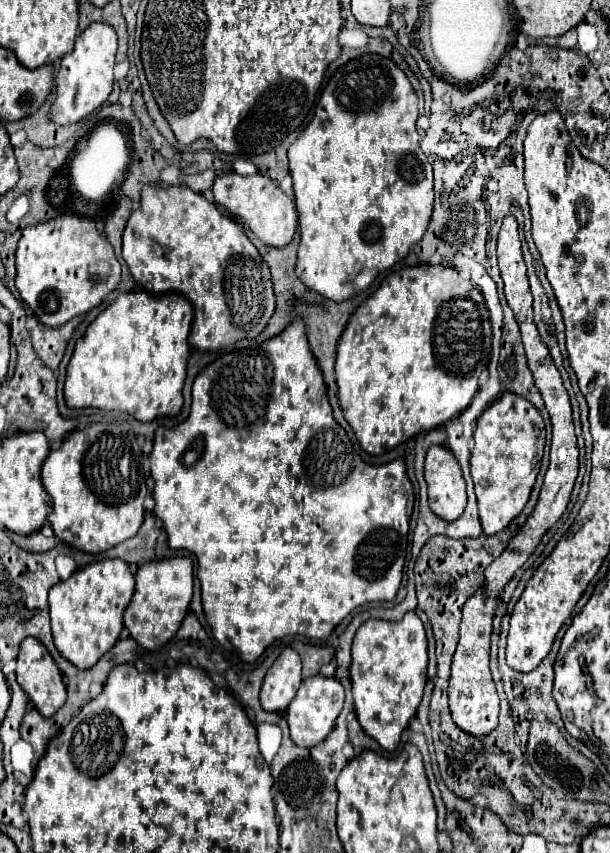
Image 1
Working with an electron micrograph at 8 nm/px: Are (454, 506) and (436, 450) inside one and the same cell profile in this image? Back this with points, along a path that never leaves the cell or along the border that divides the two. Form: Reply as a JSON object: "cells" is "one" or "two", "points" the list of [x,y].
{"cells":"one","points":[[454,497],[447,464]]}

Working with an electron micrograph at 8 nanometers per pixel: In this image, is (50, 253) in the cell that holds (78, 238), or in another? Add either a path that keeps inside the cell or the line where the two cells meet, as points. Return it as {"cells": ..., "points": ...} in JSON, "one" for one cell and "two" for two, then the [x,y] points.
{"cells":"one","points":[[62,247]]}

